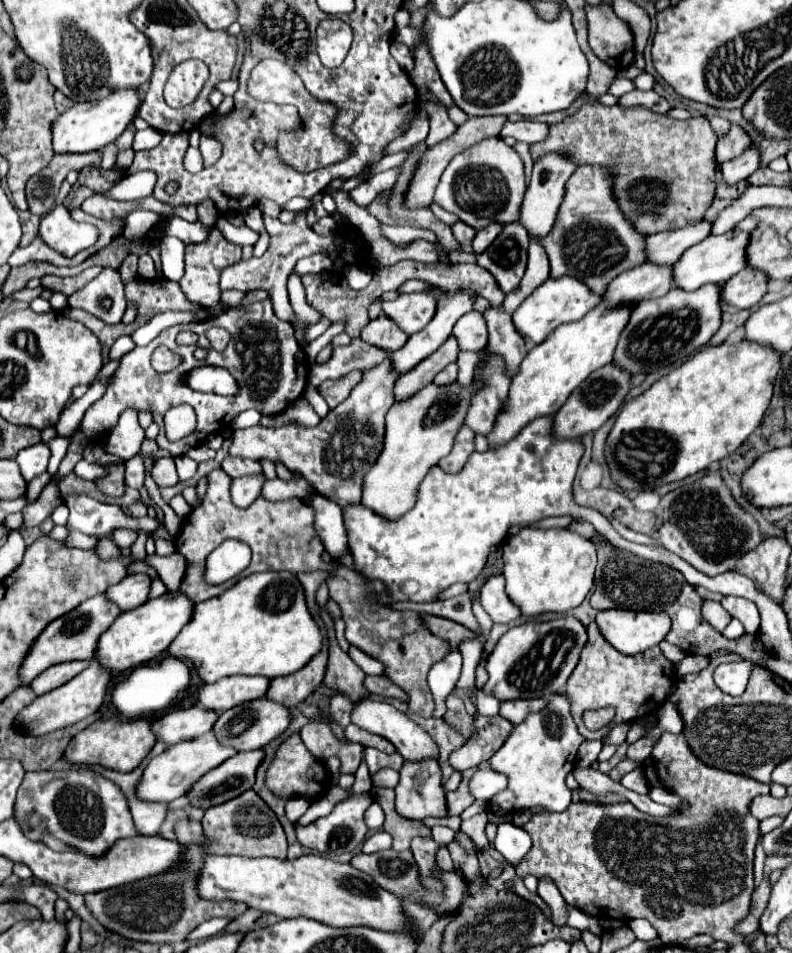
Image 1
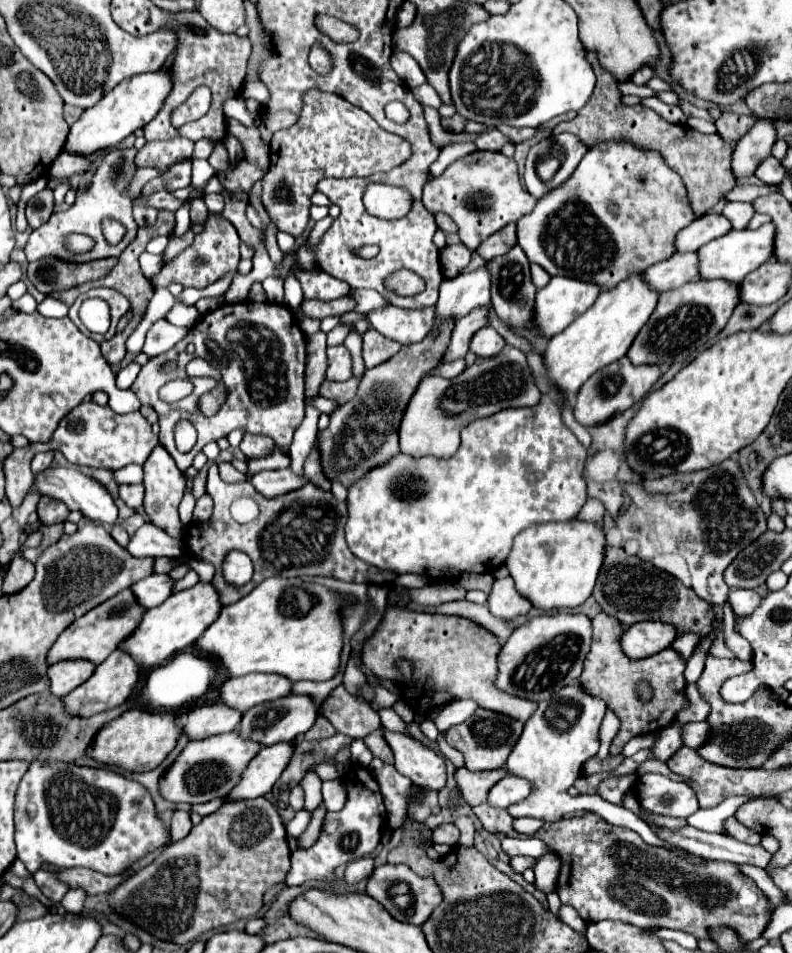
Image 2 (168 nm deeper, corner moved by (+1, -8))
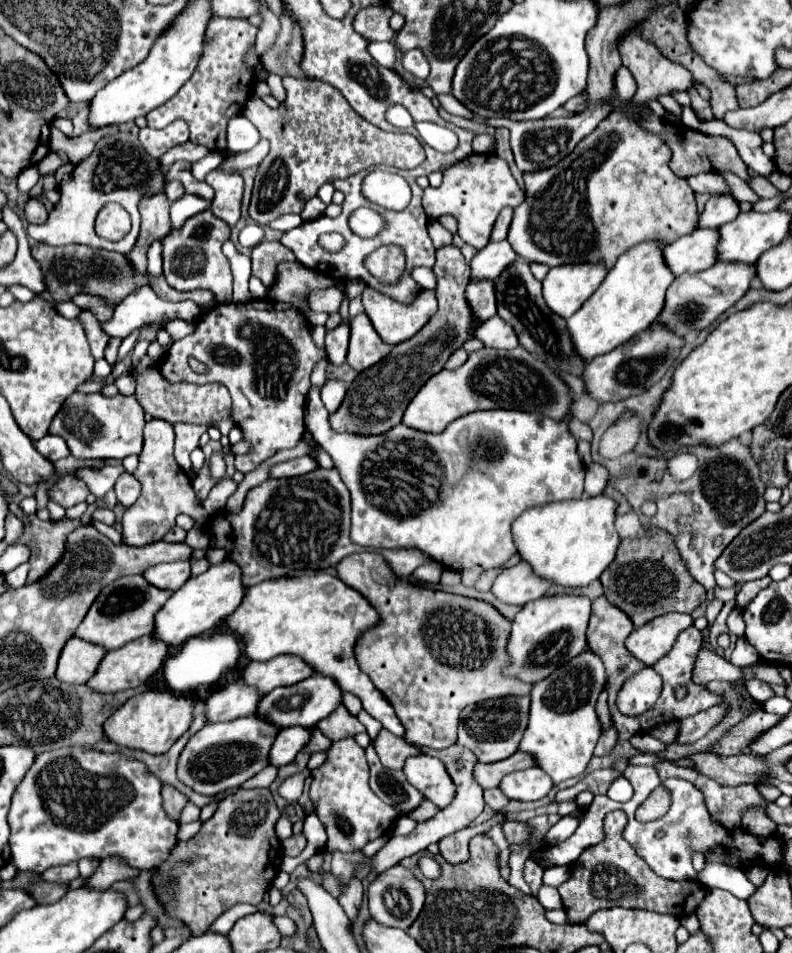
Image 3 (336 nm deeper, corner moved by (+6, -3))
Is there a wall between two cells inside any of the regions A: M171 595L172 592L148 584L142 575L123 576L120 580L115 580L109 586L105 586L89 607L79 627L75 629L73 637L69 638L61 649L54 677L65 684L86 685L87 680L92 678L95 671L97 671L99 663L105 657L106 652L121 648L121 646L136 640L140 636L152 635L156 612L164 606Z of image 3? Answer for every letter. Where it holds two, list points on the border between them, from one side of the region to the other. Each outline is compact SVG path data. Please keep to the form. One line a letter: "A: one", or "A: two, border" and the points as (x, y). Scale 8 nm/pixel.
A: two, border (73, 637), (75, 636), (86, 642), (100, 645), (106, 651)

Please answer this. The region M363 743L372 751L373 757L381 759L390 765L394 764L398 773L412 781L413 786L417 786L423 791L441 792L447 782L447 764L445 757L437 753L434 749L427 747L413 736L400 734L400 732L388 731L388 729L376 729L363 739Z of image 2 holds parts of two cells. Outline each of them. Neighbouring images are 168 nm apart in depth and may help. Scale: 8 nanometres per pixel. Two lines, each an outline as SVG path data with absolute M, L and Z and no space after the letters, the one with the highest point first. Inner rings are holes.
M383 728L384 737L394 754L394 767L398 773L412 781L423 791L441 792L447 782L445 757L427 747L413 736L388 731Z
M376 729L376 731L370 733L370 736L364 737L363 743L372 751L373 757L381 759L381 761L385 761L390 765L394 764L394 754L390 746L388 746L388 742L386 742L382 729Z

